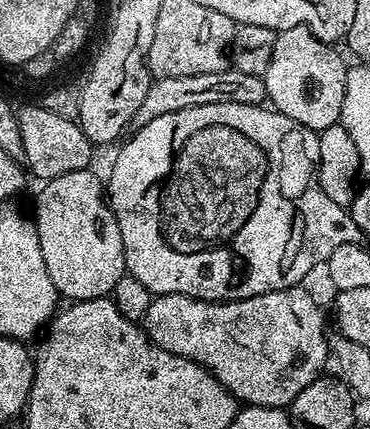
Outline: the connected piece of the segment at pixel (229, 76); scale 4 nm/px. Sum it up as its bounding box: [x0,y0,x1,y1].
[130,67,263,130]

